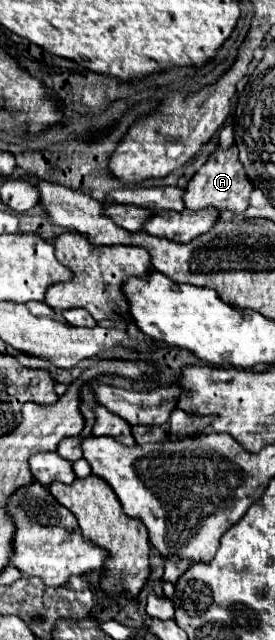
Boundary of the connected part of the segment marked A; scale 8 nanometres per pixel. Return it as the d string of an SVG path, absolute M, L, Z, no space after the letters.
M232 144L226 150L216 146L216 150L208 156L208 160L198 168L198 172L188 182L184 194L184 206L188 210L202 210L206 206L214 206L216 210L228 208L234 214L244 214L244 210L248 208L250 190L252 190L252 182L248 180L244 164L238 158L238 146Z

